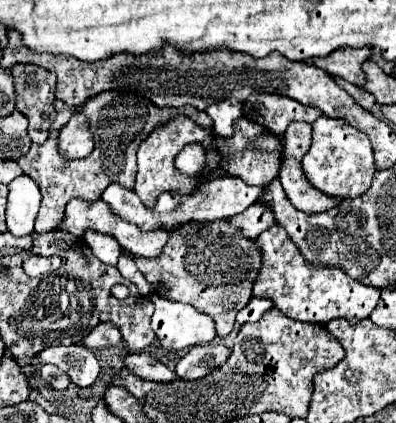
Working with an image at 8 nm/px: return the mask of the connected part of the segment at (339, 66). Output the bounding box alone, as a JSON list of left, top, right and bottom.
[311,47,371,87]

